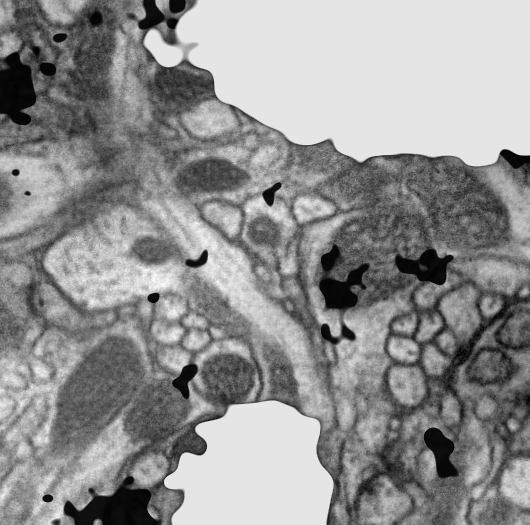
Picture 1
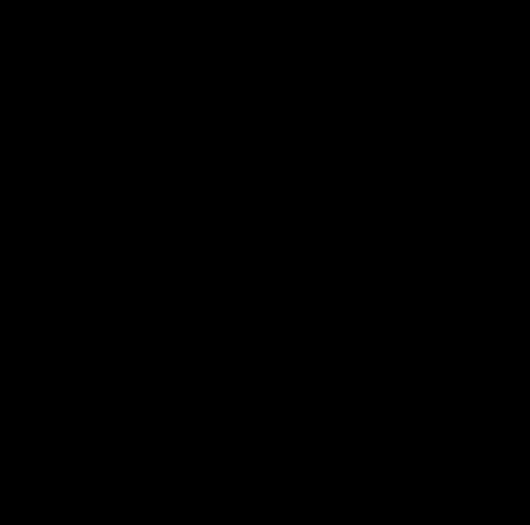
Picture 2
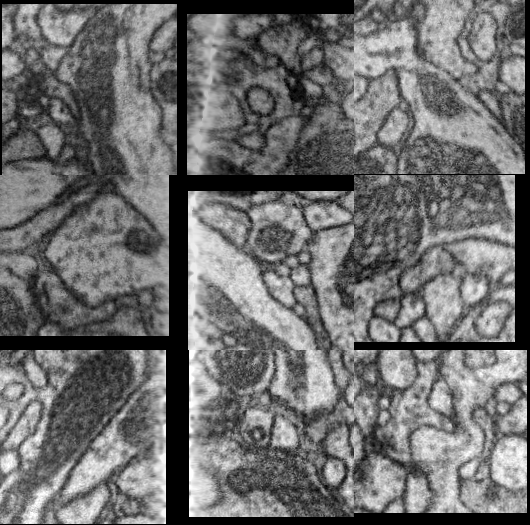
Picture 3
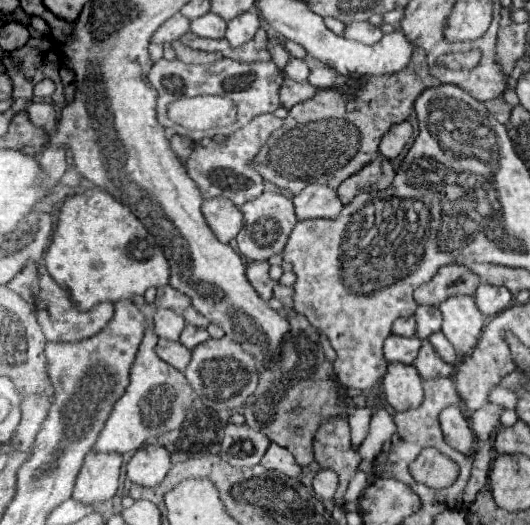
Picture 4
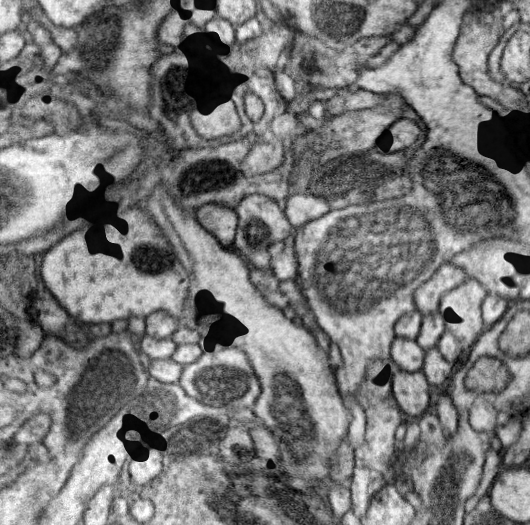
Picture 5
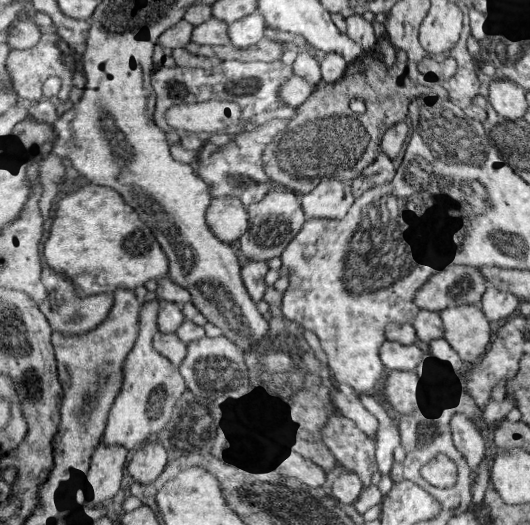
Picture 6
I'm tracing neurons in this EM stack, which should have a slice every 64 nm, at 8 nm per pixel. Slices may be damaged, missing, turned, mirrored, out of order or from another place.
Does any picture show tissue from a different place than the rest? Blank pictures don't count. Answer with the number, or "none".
none

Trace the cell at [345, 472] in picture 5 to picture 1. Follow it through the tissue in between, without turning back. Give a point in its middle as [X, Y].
[332, 445]

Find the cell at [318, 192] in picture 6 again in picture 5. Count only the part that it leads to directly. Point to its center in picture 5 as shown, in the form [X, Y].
[302, 208]

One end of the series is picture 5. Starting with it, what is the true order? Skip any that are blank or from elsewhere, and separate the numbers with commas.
5, 1, 3, 4, 6

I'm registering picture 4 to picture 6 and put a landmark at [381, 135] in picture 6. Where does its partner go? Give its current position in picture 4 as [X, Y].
[378, 136]

